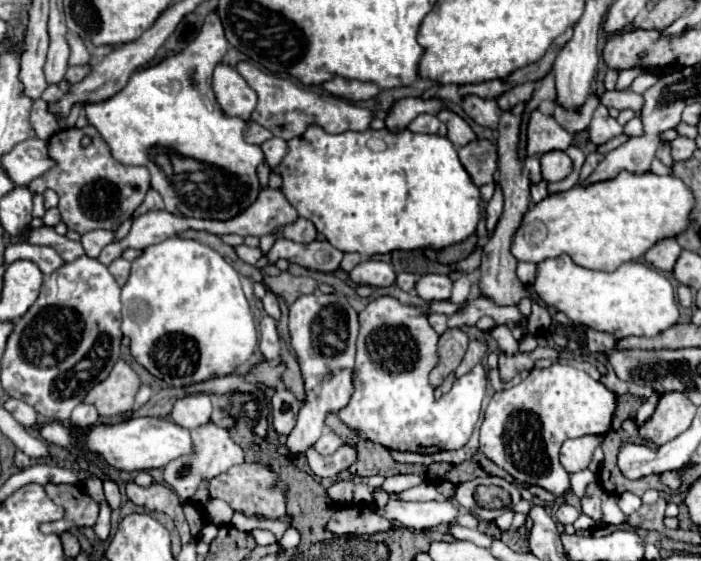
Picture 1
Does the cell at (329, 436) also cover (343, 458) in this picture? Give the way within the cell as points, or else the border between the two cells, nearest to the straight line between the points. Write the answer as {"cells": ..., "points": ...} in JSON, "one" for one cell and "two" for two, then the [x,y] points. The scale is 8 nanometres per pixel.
{"cells":"two","points":[[314,446],[314,449],[320,455],[326,456],[332,455],[332,453],[338,451],[345,444]]}

